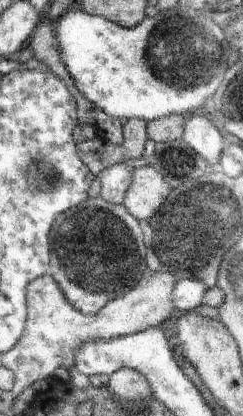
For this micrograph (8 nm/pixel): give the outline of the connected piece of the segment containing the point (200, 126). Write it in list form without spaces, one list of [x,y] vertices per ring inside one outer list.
[[[207,113],[185,118],[182,139],[208,166],[219,164],[220,153],[227,143],[216,127]]]

